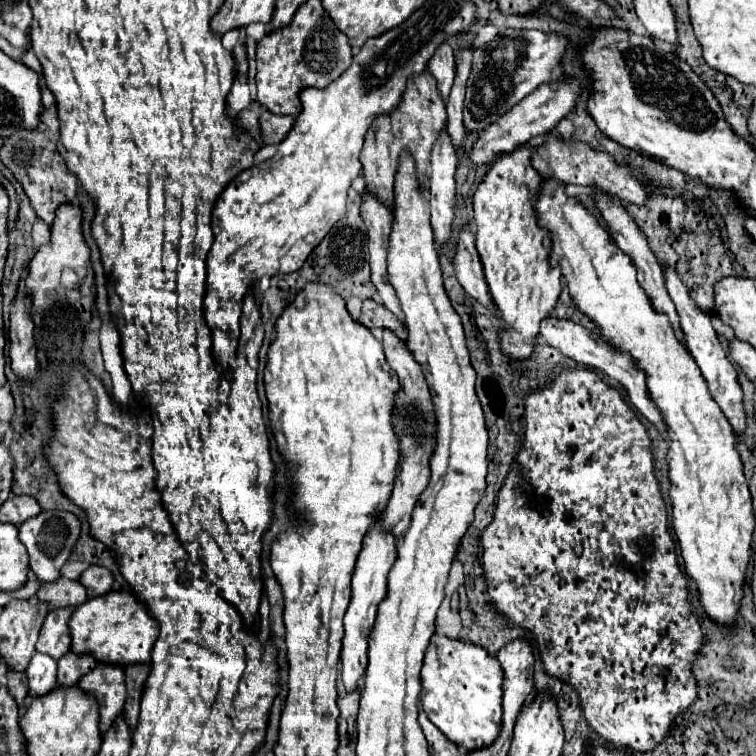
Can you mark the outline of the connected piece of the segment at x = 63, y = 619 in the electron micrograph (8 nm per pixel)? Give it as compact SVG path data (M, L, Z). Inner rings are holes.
M61 608L57 612L49 612L37 640L37 652L53 656L53 660L59 660L69 652L69 616L71 608Z

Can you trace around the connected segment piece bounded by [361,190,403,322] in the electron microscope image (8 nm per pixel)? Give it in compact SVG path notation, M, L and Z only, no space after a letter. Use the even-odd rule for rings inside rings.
M363 192L361 198L361 218L367 226L369 236L369 254L371 254L371 280L379 292L379 296L385 302L385 308L391 310L401 322L403 312L397 304L397 296L393 286L387 282L387 246L389 246L389 234L391 234L391 210L371 192Z

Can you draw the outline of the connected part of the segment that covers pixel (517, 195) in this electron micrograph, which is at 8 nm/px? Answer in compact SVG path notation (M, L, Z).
M521 146L511 154L497 156L473 196L477 224L475 246L481 256L489 296L497 308L497 318L501 320L501 352L511 360L533 358L539 324L553 314L563 288L561 270L549 266L549 232L537 226L537 216L533 212L541 176L531 166L531 154L531 146Z

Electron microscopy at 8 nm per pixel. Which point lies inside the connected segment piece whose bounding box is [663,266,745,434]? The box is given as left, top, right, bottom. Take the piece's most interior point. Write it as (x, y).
(701, 340)

